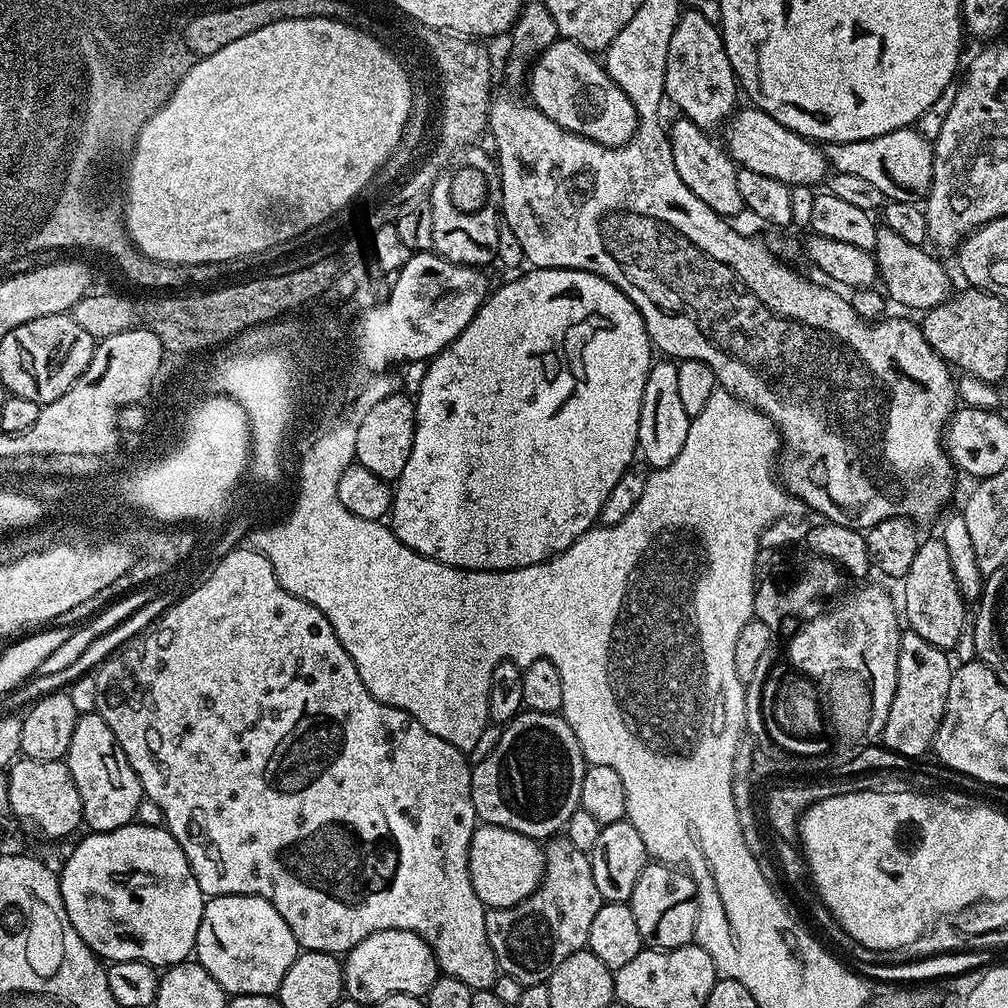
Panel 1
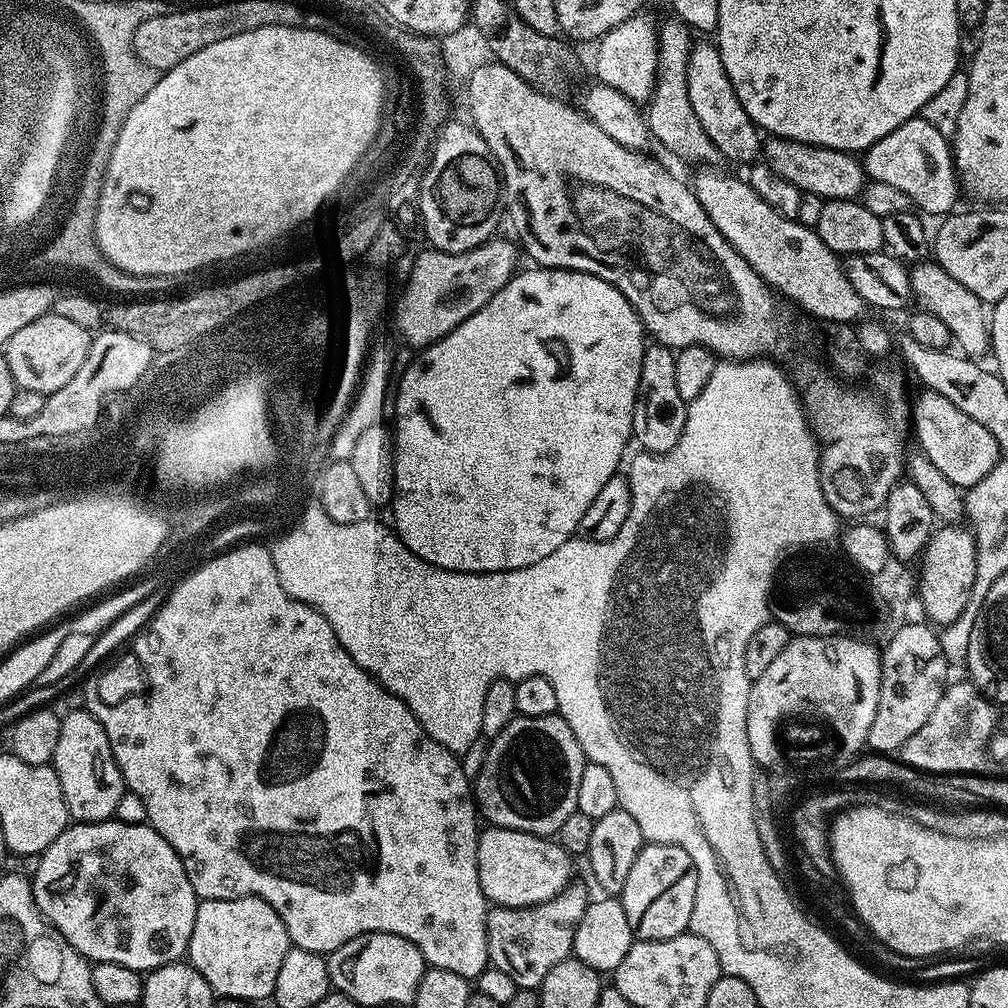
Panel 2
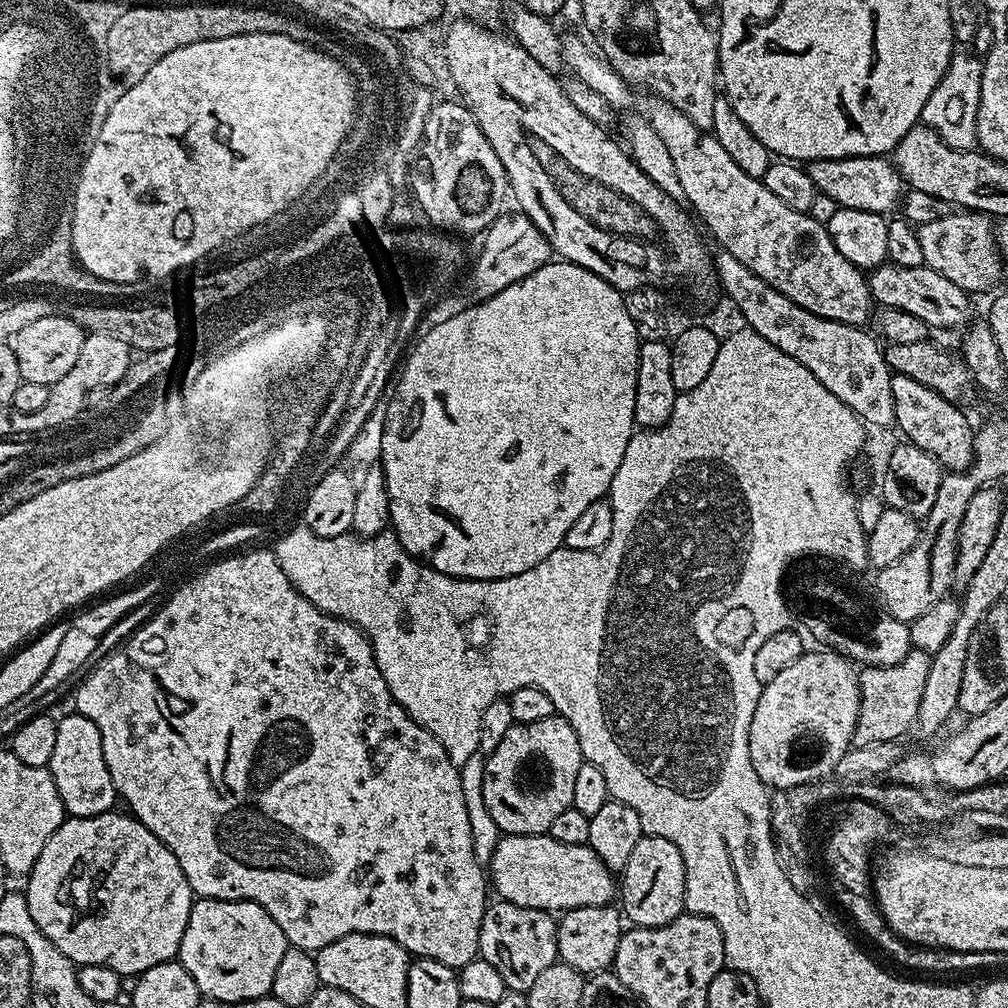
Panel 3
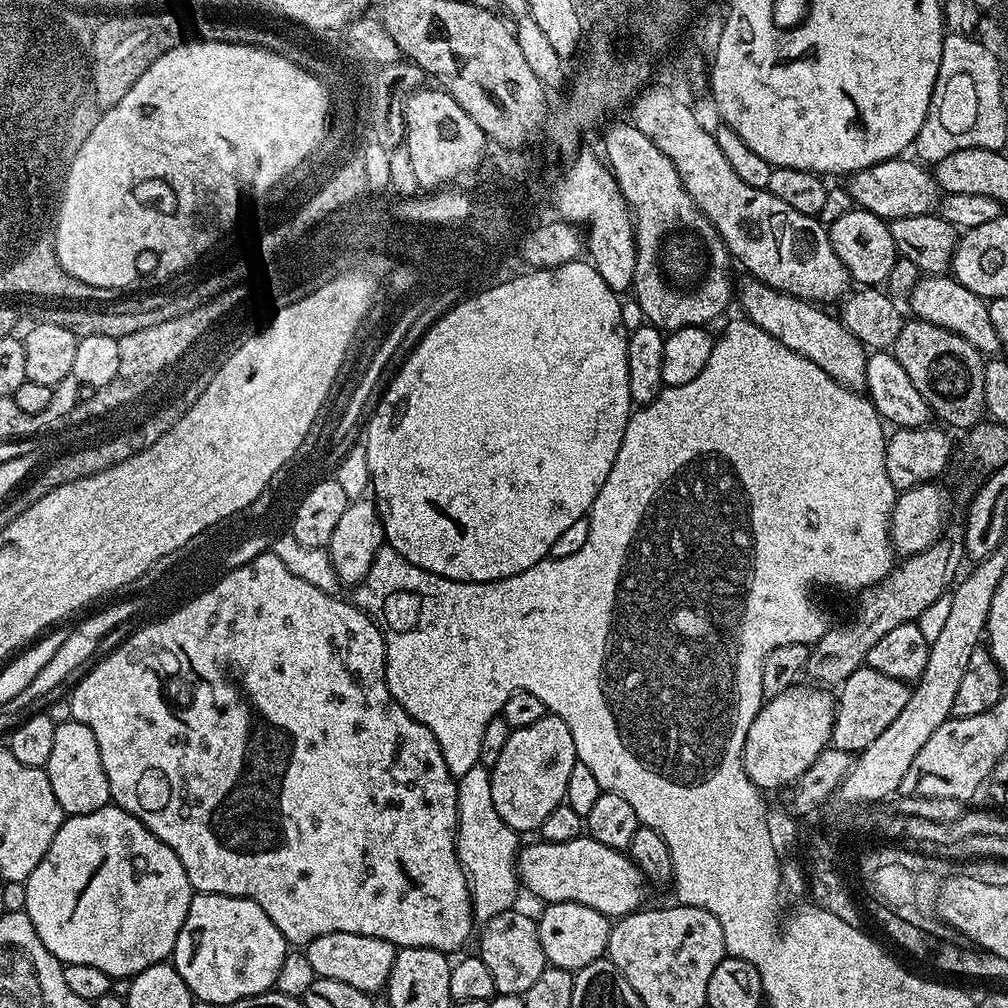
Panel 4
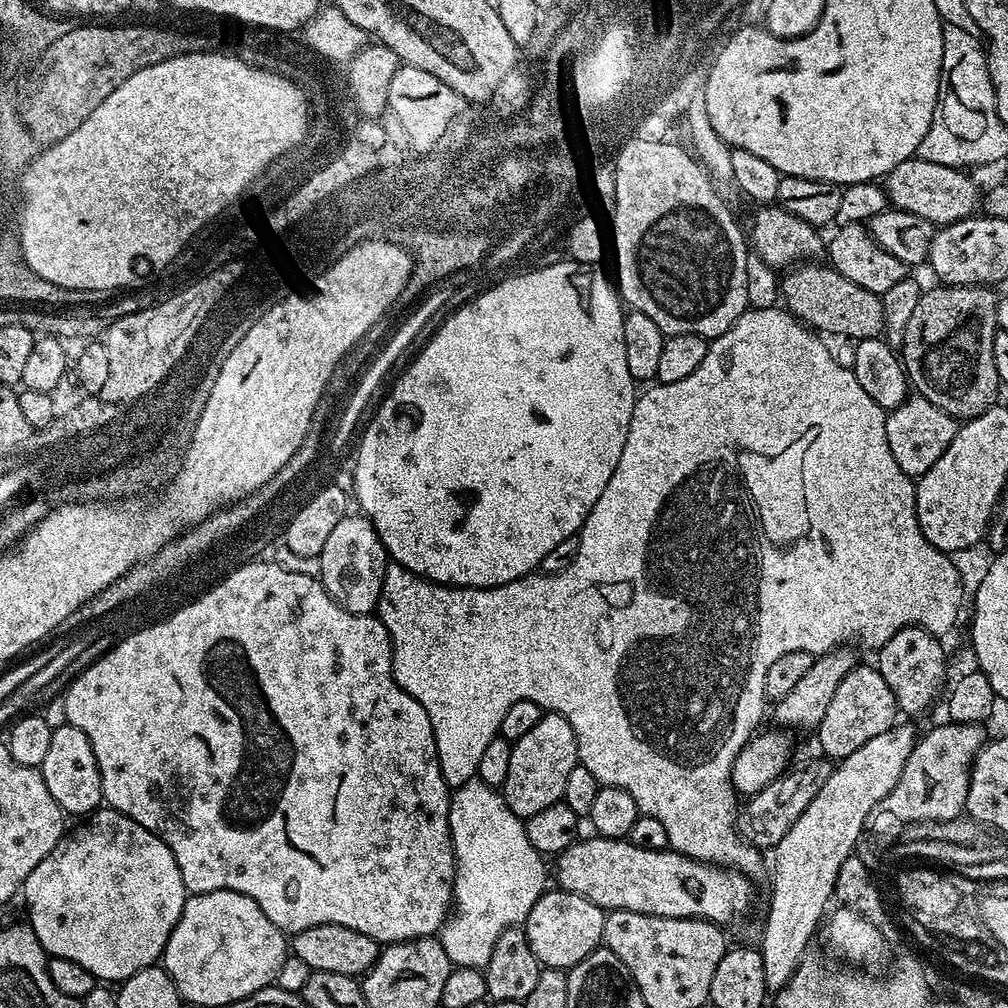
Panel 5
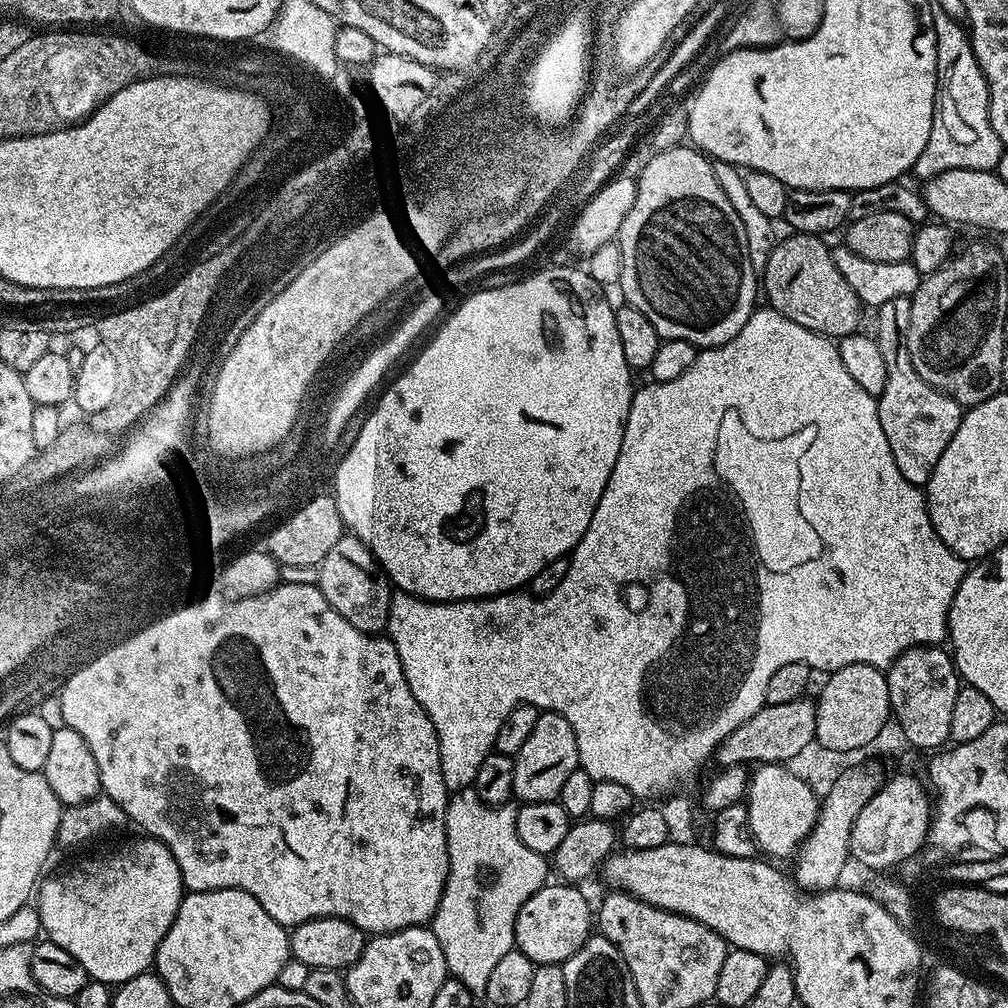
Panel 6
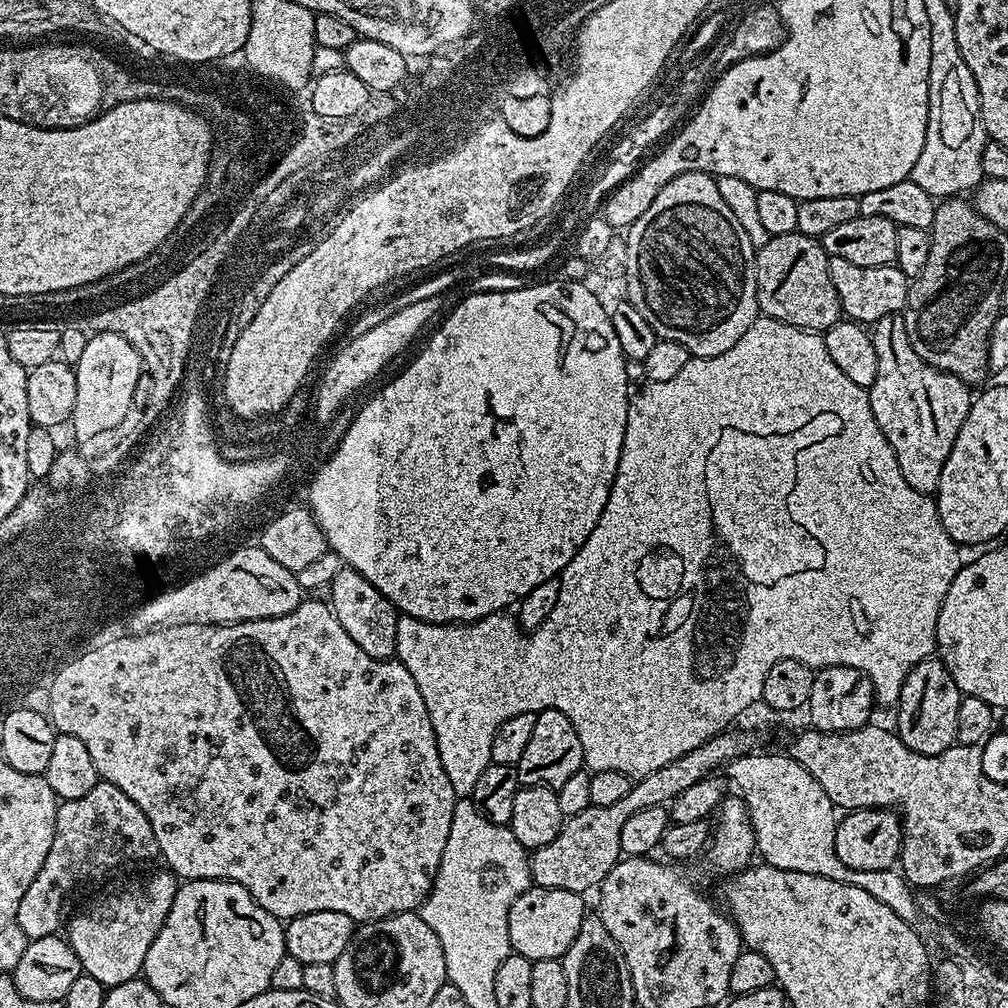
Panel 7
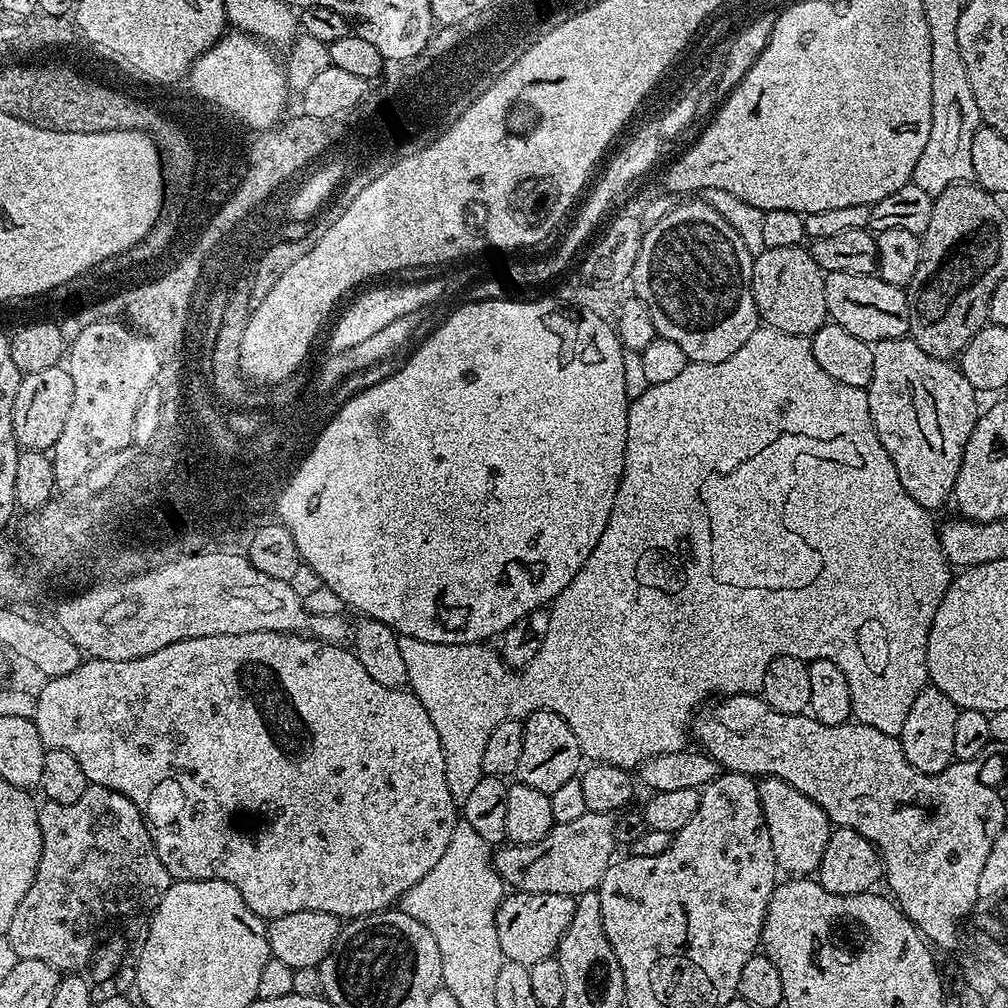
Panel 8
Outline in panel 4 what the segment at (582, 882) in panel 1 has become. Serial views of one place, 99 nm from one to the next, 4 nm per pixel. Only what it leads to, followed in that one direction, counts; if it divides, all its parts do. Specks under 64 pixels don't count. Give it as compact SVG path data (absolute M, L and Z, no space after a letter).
M509 910L490 918L484 925L480 936L478 954L482 962L494 974L494 986L502 996L523 996L545 970L546 961L540 941L539 923L524 912Z

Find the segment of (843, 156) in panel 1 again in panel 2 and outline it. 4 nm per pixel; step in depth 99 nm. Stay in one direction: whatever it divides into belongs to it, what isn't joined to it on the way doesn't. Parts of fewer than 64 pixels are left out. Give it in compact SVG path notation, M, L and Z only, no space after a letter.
M920 114L902 122L898 130L890 130L886 138L878 138L878 142L863 153L862 163L868 180L886 182L902 190L902 194L906 194L921 213L929 212L935 218L951 213L957 207L956 199L962 196L949 137L934 130L934 126L930 126L930 122L926 122Z

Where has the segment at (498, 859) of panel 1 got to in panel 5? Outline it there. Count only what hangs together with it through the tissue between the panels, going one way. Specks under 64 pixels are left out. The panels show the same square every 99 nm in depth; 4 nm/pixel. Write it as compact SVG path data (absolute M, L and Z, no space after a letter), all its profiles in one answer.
M589 835L589 840L577 839L565 852L555 857L554 880L565 892L573 892L594 906L605 910L630 910L647 916L662 918L682 918L683 920L707 920L709 924L729 926L740 920L752 904L753 881L730 868L721 868L715 864L703 864L701 860L692 860L681 852L659 848L650 850L634 846L627 840L608 840L604 836Z

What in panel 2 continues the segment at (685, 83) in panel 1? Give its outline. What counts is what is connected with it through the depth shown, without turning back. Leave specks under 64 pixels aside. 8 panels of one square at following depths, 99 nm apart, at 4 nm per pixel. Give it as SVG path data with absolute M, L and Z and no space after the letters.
M693 43L692 51L688 53L686 86L690 106L694 106L694 114L698 114L702 130L706 130L710 142L714 142L721 157L725 161L728 159L736 164L744 164L743 166L751 165L761 155L762 136L750 114L742 110L742 102L738 102L738 94L734 94L734 86L726 74L726 66L722 66L720 49L715 43Z

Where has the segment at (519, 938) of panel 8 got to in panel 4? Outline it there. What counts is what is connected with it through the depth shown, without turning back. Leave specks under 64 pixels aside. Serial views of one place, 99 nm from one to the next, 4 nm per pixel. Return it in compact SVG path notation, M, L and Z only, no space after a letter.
M578 902L548 904L545 912L538 916L540 941L544 959L553 968L565 968L573 974L582 966L601 959L607 953L608 939L613 921L590 906Z

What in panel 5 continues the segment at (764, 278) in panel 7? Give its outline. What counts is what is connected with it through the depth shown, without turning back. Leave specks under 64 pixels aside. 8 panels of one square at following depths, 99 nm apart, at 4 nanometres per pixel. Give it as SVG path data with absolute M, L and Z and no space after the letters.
M800 262L789 267L779 281L778 292L782 297L783 307L797 321L803 322L817 333L849 336L852 342L874 340L883 333L881 297L870 290L862 290L862 286L854 286L850 278L842 278L842 274L838 274L827 263Z

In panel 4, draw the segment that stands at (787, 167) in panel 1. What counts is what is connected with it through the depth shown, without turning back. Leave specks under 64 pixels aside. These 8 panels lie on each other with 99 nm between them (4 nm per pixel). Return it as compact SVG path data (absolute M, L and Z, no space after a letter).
M908 158L883 160L874 166L851 173L847 177L846 187L852 196L853 205L865 208L889 222L918 214L935 213L942 199L942 189L937 184L935 175L929 169L927 172L923 163L915 159L904 159Z

